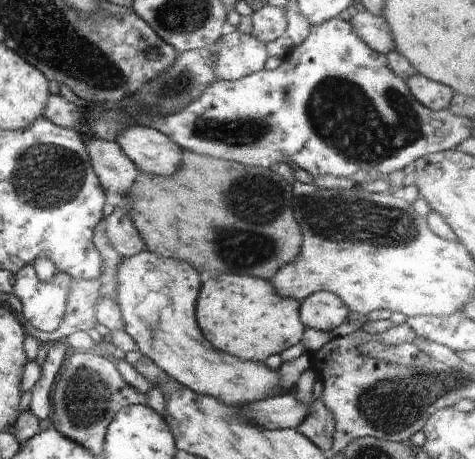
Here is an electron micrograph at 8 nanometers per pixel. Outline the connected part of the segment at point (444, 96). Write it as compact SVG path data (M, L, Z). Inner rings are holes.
M420 73L405 80L408 90L423 107L440 112L449 108L450 100L455 92L441 82L426 78Z

